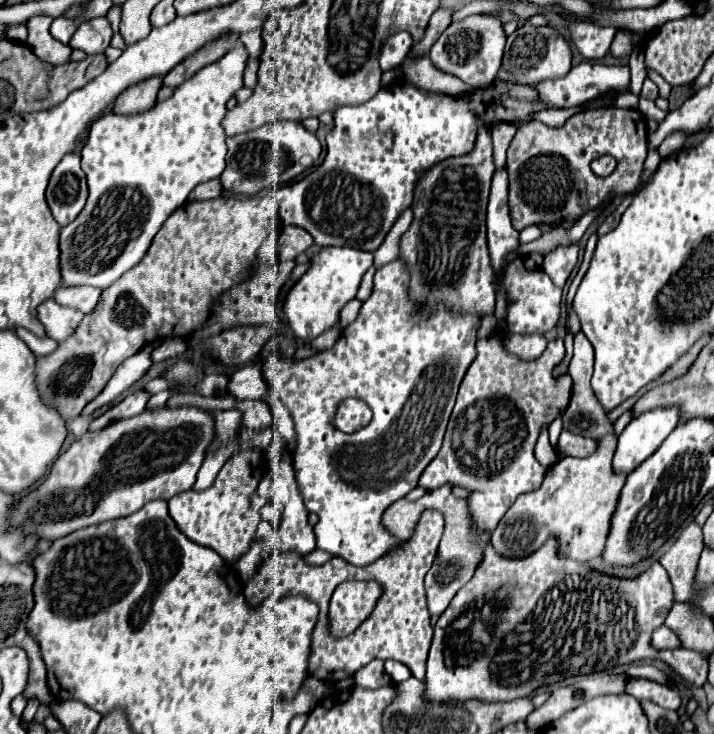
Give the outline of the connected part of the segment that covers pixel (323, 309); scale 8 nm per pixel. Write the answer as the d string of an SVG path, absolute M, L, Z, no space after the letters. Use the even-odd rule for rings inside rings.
M322 248L312 258L312 268L298 280L298 284L288 292L284 302L284 314L294 330L298 344L308 344L312 338L320 336L338 322L338 314L346 302L356 296L362 276L372 266L372 254L362 250L344 248Z

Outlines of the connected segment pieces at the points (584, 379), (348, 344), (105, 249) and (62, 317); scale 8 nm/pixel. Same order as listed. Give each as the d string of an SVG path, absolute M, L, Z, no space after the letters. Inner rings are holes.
M578 334L574 340L574 358L570 362L570 376L574 380L572 386L572 398L570 404L566 408L564 414L564 428L570 430L572 434L584 436L584 438L596 438L598 440L598 450L594 450L594 454L586 456L586 458L564 458L560 462L556 462L554 466L548 468L544 482L538 490L532 490L528 494L518 496L518 500L510 506L510 510L504 514L504 518L498 522L498 528L492 532L492 546L500 556L506 558L524 558L528 554L532 554L534 550L538 550L550 536L556 536L562 544L562 552L578 562L590 562L592 558L598 558L604 552L604 542L608 538L608 526L612 522L612 514L616 510L616 498L620 496L620 490L624 486L624 478L628 474L618 474L612 470L612 456L616 450L616 434L614 434L614 426L608 420L608 414L604 412L604 408L600 408L600 402L590 386L590 378L592 378L592 368L594 368L594 350L591 344L586 340L578 342Z
M398 258L378 268L372 296L362 302L356 320L342 330L334 348L300 362L292 358L274 360L274 356L270 356L262 366L264 382L284 402L296 424L296 450L292 458L304 504L320 518L314 526L316 544L320 550L340 556L354 566L368 566L404 544L404 540L394 538L386 530L382 514L392 502L404 498L418 486L420 474L438 454L458 386L476 358L476 326L480 326L480 316L454 314L442 302L432 308L420 308L408 296L408 284L410 272L404 260ZM398 360L408 364L404 374L396 374L394 370ZM346 398L360 398L370 404L374 412L372 422L356 434L338 432L330 424L336 406Z
M236 44L226 56L204 66L192 78L182 82L168 100L156 102L140 114L106 114L90 128L88 142L82 150L82 170L88 178L88 202L76 222L62 228L60 234L60 270L62 286L94 286L108 288L126 270L136 266L148 252L152 238L164 220L180 208L188 194L200 182L218 178L224 170L226 134L220 120L226 114L226 102L242 88L242 74L246 68L248 52Z
M46 300L38 308L38 318L46 328L46 334L58 342L66 340L76 332L76 326L82 322L84 312L68 306L60 306L54 300Z

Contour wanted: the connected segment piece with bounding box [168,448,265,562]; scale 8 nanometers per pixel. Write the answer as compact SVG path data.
M263 448L241 449L236 456L232 456L222 466L222 470L218 472L218 476L210 488L200 490L200 492L188 490L188 492L178 494L168 500L168 512L170 512L172 520L176 522L178 530L192 542L212 548L226 562L236 562L240 556L244 556L254 538L256 524L252 520L250 496L254 490L257 490L259 481L252 482L250 465L251 457L262 457L263 453L265 453Z

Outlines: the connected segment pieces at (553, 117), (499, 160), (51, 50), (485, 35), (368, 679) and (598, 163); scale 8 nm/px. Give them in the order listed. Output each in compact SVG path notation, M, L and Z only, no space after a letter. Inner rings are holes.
M576 106L576 108L566 108L566 110L544 110L540 114L536 114L536 120L544 122L546 126L552 126L552 128L560 128L564 126L564 122L572 116L572 114L578 114L582 112L586 106Z
M496 124L492 126L492 140L494 140L494 164L496 170L506 164L506 150L516 134L516 128L510 124Z
M32 16L28 20L28 40L26 40L26 44L30 46L30 50L40 60L46 60L54 66L66 64L72 48L60 44L58 40L54 40L50 36L50 32L48 32L48 22L50 20L52 20L50 16Z
M488 14L468 16L460 22L452 22L450 28L444 30L442 36L436 40L428 56L434 62L434 66L440 68L442 72L454 74L472 88L484 88L492 84L496 78L504 54L504 44L506 44L506 34L498 16L488 16Z
M374 659L354 674L355 685L368 689L380 688L392 684L392 678L384 672L384 662Z
M600 156L600 158L596 158L592 164L592 172L596 174L596 176L608 176L608 174L612 174L614 172L614 168L616 168L616 158L612 158L612 156Z

